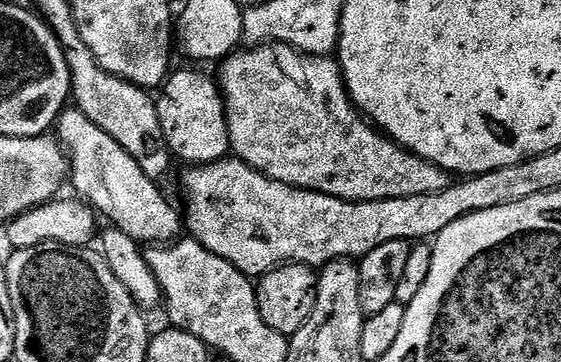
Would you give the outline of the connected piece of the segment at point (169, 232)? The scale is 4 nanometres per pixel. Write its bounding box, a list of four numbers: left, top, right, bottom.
[58,108,182,244]

